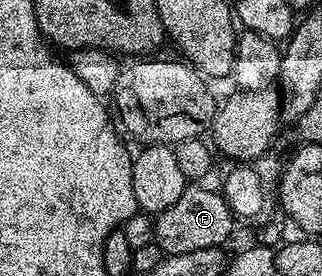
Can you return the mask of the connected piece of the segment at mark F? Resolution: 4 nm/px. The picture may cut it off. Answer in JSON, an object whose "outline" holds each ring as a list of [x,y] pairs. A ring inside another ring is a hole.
{"outline":[[[206,184],[187,185],[180,200],[154,218],[154,241],[162,249],[163,255],[200,252],[200,248],[221,247],[226,244],[222,242],[229,240],[236,223],[235,214],[217,189],[209,190],[202,185]]]}

